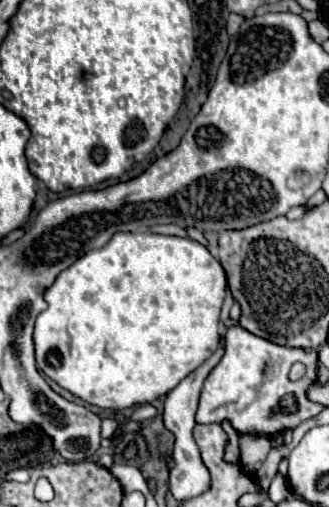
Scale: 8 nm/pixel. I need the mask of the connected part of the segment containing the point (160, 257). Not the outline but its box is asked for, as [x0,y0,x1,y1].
[35,232,225,410]

